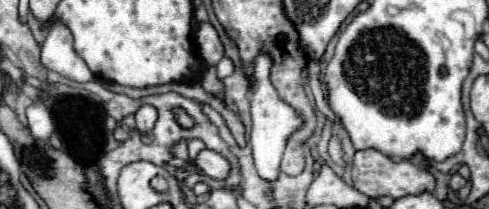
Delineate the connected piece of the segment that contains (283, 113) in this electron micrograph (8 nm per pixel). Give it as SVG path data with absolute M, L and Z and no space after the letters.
M261 54L255 58L255 88L251 92L251 116L253 116L253 130L251 130L251 146L253 146L253 160L259 176L273 184L279 178L281 172L281 156L285 150L287 140L293 132L297 132L303 126L303 116L295 112L287 102L283 102L269 82L269 70L271 70L271 58L267 54Z

